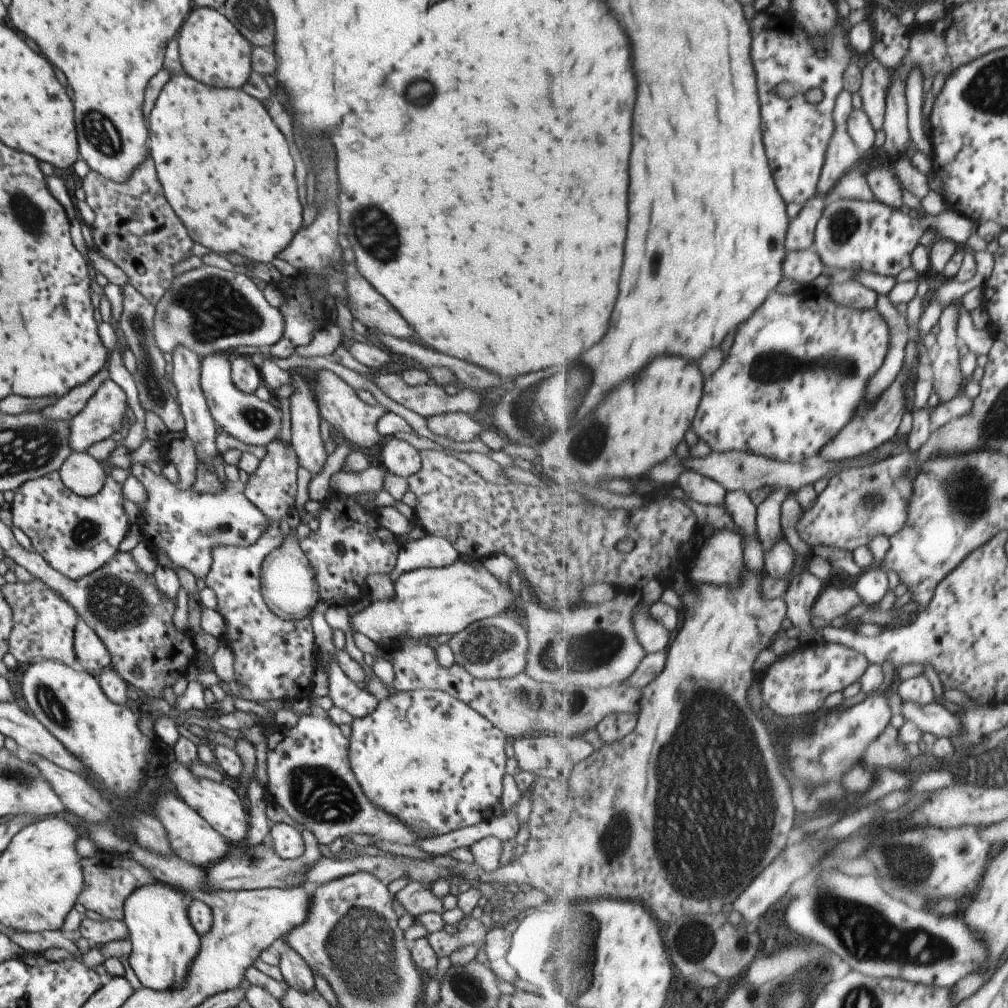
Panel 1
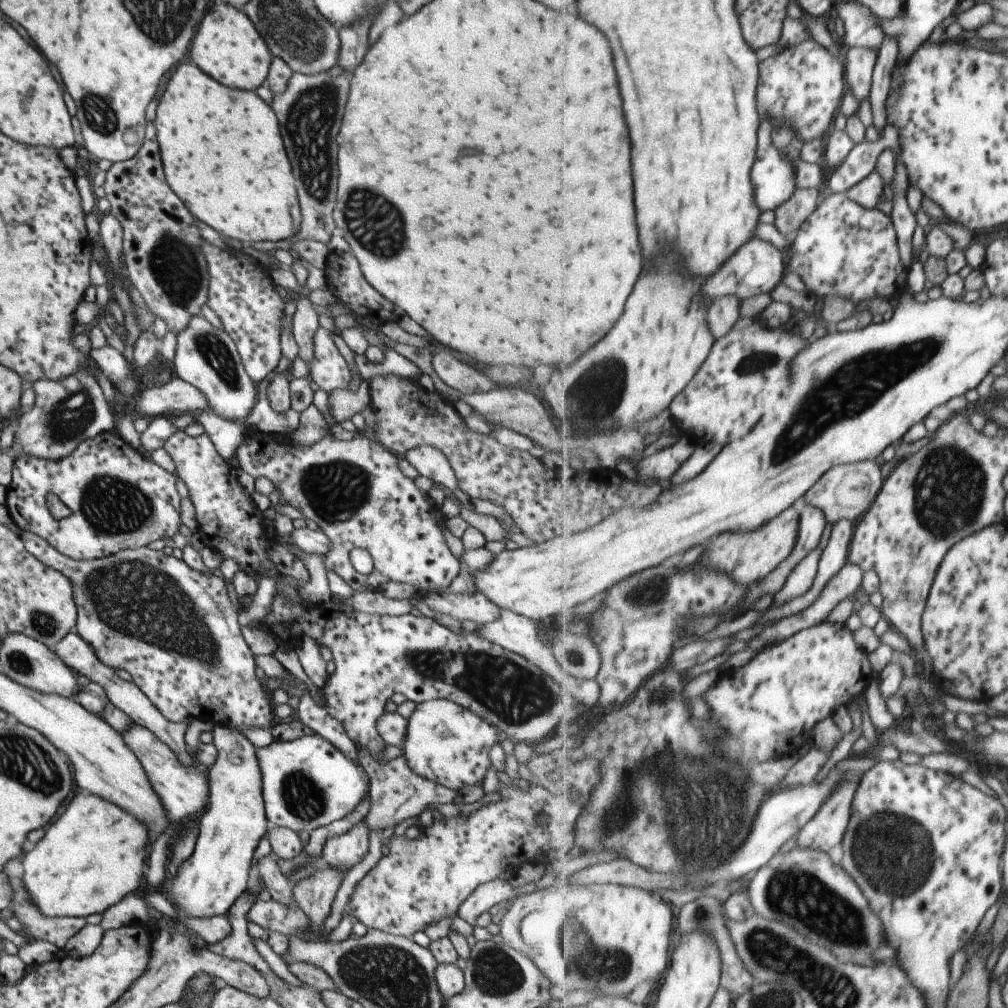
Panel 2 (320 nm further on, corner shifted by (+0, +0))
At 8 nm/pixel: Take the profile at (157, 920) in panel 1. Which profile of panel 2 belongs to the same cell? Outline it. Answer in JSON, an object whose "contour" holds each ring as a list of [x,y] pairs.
{"contour":[[[213,724],[210,731],[212,745],[216,750],[215,760],[208,768],[207,802],[198,816],[198,835],[193,852],[178,867],[175,878],[167,877],[161,886],[161,893],[175,906],[177,912],[187,916],[210,917],[225,915],[234,900],[246,890],[249,884],[248,874],[258,842],[265,836],[268,821],[264,815],[262,799],[262,774],[256,757],[256,748],[238,730]]]}

